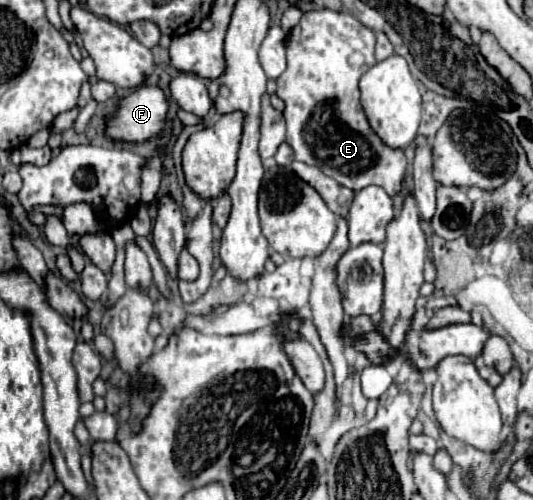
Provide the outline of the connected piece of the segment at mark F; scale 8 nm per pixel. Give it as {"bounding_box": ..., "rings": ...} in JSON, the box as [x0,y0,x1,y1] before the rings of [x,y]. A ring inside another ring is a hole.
{"bounding_box":[106,86,168,142],"rings":[[[142,86],[120,102],[114,118],[108,120],[106,136],[122,142],[144,142],[158,136],[168,112],[166,96],[160,88]]]}

